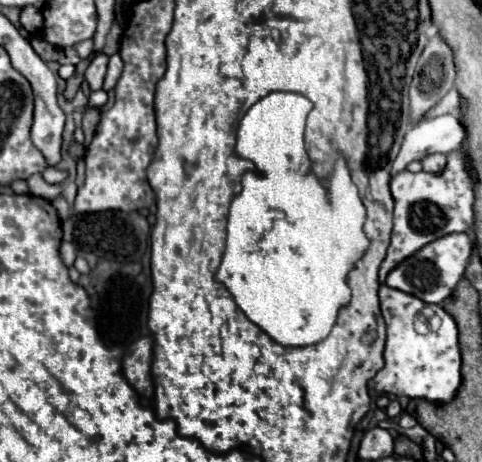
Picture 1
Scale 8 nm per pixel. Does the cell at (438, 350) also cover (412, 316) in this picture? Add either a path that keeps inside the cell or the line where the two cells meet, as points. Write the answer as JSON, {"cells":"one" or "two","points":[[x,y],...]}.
{"cells":"one","points":[[415,342],[409,332]]}

